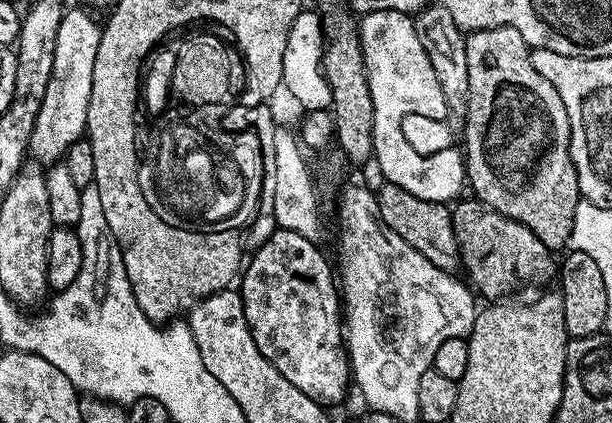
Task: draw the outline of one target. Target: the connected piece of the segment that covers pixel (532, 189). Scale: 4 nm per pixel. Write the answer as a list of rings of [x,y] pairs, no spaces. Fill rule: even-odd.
[[[498,26],[472,30],[466,35],[466,40],[469,96],[467,117],[462,119],[461,126],[463,142],[467,145],[465,165],[469,190],[489,209],[501,216],[509,216],[509,220],[517,220],[517,224],[525,224],[525,228],[529,228],[529,232],[533,232],[533,236],[537,236],[537,240],[552,252],[562,251],[571,241],[575,209],[581,200],[577,184],[579,172],[575,169],[575,159],[571,157],[569,112],[565,112],[565,104],[557,88],[553,88],[553,84],[533,68],[532,47],[528,46],[517,28]]]

